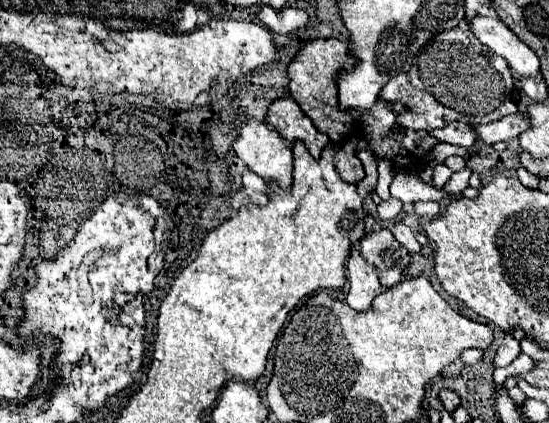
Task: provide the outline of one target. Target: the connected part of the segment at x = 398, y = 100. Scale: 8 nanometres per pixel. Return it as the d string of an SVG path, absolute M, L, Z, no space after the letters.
M411 64L409 72L393 76L379 96L397 106L399 126L413 130L435 130L447 126L455 120L455 114L451 114L447 106L439 106L439 102L423 90L423 82L415 70L419 70L419 66Z

